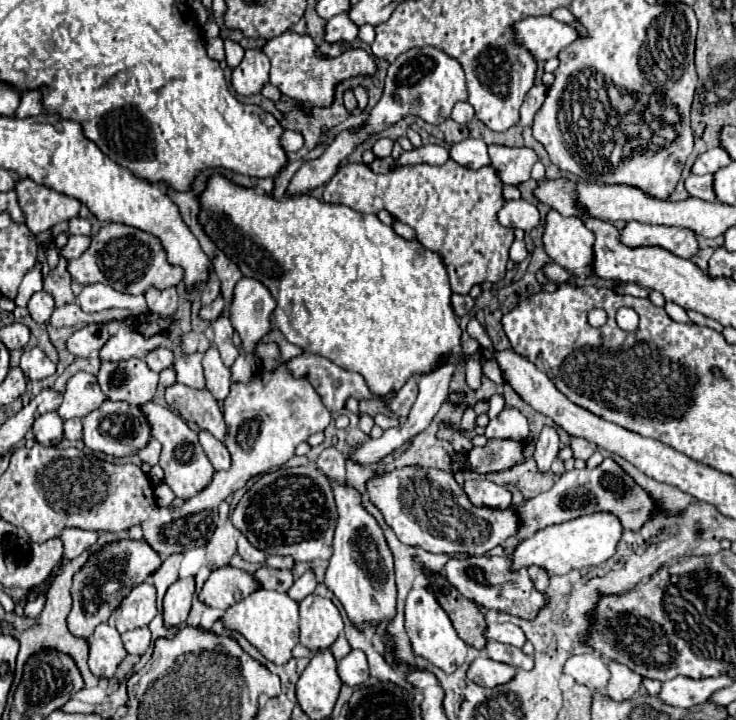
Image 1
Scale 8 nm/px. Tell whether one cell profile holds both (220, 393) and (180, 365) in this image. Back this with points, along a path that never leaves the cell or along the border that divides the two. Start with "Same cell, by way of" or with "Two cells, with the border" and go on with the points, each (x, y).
Two cells, with the border (203, 354), (202, 363), (203, 372), (206, 378), (206, 388)

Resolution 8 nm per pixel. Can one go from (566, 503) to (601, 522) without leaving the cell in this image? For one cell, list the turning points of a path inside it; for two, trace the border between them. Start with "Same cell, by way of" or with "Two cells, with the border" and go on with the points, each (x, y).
Two cells, with the border (525, 539), (550, 525), (565, 523), (582, 515), (591, 515), (592, 513), (599, 512), (614, 514), (614, 517), (620, 520), (623, 530)

